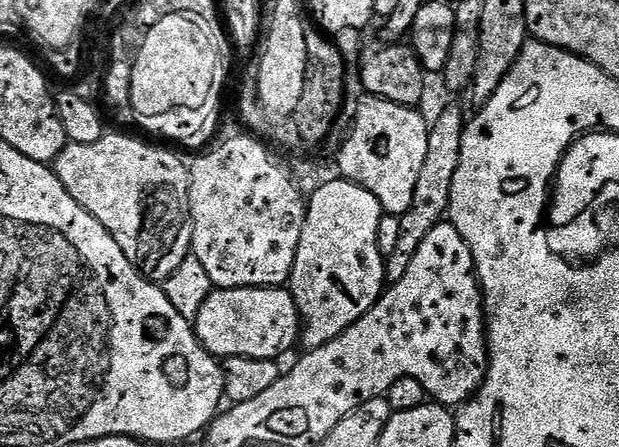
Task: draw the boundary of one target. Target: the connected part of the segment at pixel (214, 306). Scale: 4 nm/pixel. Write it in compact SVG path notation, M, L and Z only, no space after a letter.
M281 286L278 288L216 288L206 298L205 302L202 303L201 309L198 310L198 314L194 321L194 331L200 340L200 345L203 346L211 356L217 358L223 358L229 360L237 356L238 358L254 358L255 360L275 360L281 359L280 355L283 352L288 352L292 347L297 347L300 339L300 315L296 309L296 303L292 297L291 291L287 287Z

